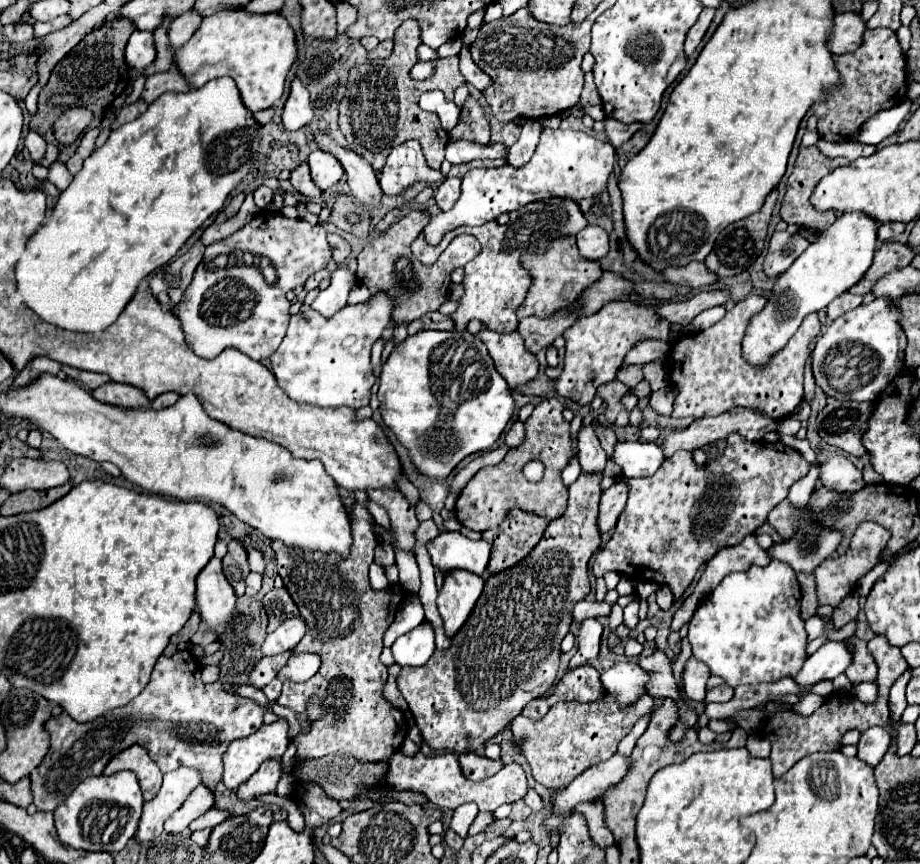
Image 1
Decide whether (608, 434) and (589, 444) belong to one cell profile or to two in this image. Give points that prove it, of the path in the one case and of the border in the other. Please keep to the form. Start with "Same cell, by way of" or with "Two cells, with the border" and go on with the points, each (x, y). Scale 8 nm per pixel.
Two cells, with the border (595, 430), (596, 436), (600, 439), (600, 444), (602, 445), (602, 448), (604, 448), (604, 450), (607, 452), (607, 455), (610, 456)

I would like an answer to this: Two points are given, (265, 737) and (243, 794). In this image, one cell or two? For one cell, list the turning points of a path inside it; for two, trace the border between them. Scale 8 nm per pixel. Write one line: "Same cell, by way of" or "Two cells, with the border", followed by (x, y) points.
Two cells, with the border (235, 791), (243, 783), (246, 783), (246, 780), (249, 780), (250, 776), (253, 776), (261, 768), (261, 765), (266, 760), (281, 760)

